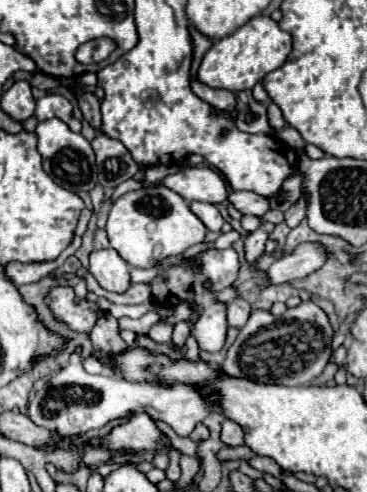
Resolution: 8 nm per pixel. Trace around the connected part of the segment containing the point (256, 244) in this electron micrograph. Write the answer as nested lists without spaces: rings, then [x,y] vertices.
[[[263,223],[255,233],[249,233],[245,237],[245,251],[247,251],[247,259],[249,261],[257,261],[259,257],[263,257],[263,253],[265,253],[265,241],[269,239],[269,233],[273,231],[273,227],[275,225],[271,225],[271,223]]]

